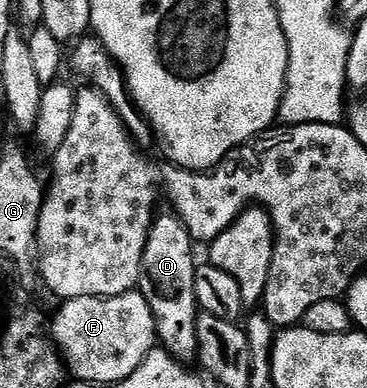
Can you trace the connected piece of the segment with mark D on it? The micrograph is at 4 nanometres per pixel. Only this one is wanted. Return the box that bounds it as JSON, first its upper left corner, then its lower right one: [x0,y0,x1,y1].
[137,211,200,363]

